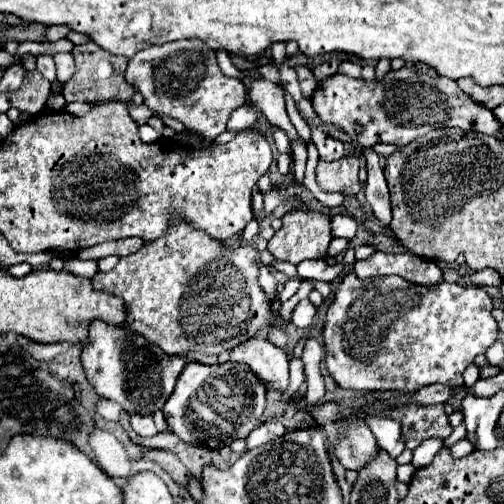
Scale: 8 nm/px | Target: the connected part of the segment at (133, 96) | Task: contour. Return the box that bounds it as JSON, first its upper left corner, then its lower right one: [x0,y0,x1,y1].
[62,44,144,104]

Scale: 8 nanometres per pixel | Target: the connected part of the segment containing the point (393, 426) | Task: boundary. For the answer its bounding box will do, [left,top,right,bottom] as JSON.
[368,416,404,458]

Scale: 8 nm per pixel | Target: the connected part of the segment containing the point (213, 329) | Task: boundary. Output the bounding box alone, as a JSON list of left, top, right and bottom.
[92,218,274,356]

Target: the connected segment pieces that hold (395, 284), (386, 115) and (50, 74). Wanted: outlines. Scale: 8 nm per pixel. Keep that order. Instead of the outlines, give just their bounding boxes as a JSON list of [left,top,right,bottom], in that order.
[[324,270,500,392],[312,64,502,148],[36,56,56,82]]

